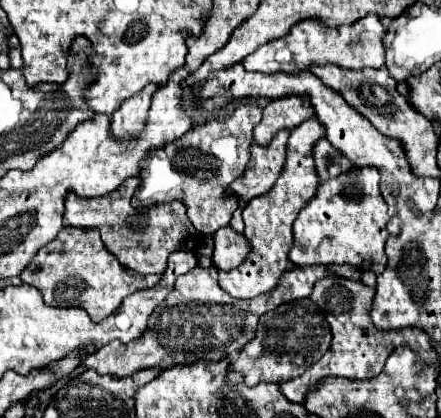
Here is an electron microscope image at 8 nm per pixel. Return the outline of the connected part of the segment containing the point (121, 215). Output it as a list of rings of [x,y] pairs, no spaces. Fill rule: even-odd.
[[[127,180],[119,190],[113,190],[109,194],[97,196],[97,198],[79,198],[73,190],[69,190],[65,196],[65,220],[69,222],[69,226],[75,226],[75,228],[83,228],[83,230],[97,228],[101,232],[103,244],[107,246],[109,252],[113,252],[113,256],[119,258],[119,264],[137,274],[163,274],[171,252],[195,250],[203,242],[203,236],[193,228],[193,224],[189,224],[189,218],[185,216],[185,206],[181,202],[163,204],[163,206],[149,208],[149,210],[133,210],[131,180]]]

